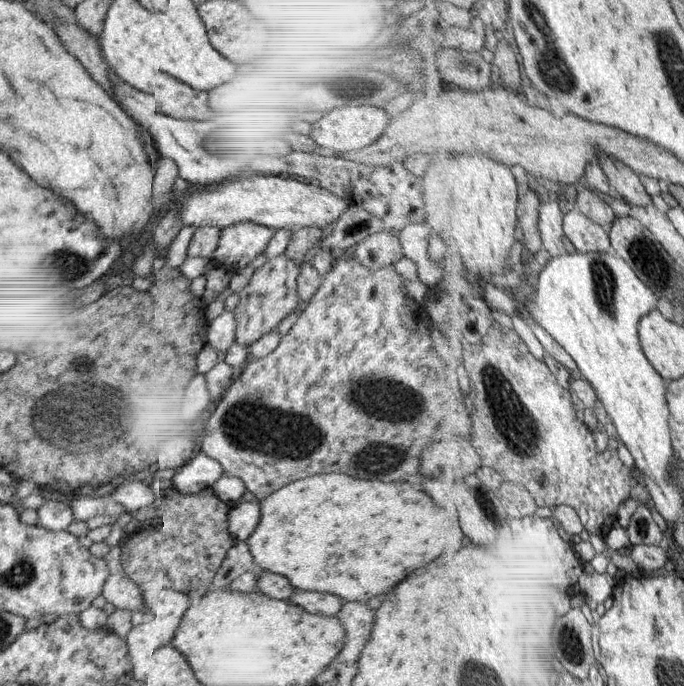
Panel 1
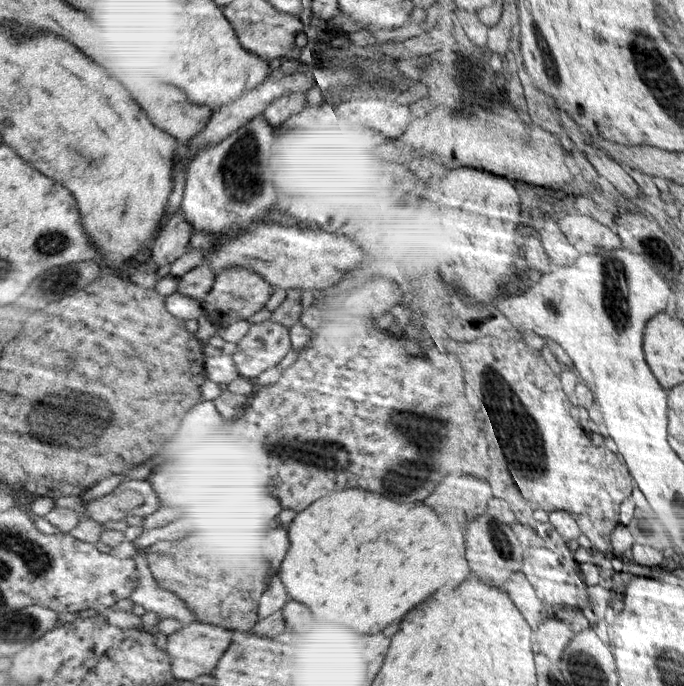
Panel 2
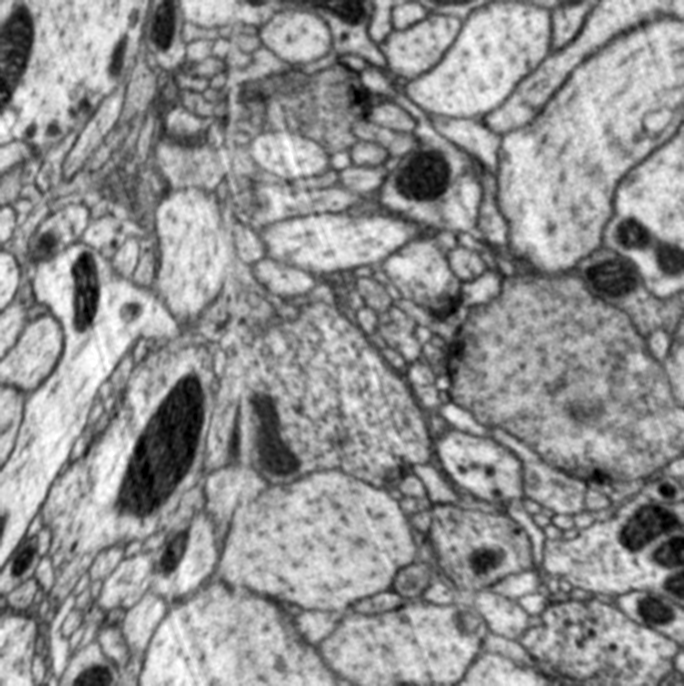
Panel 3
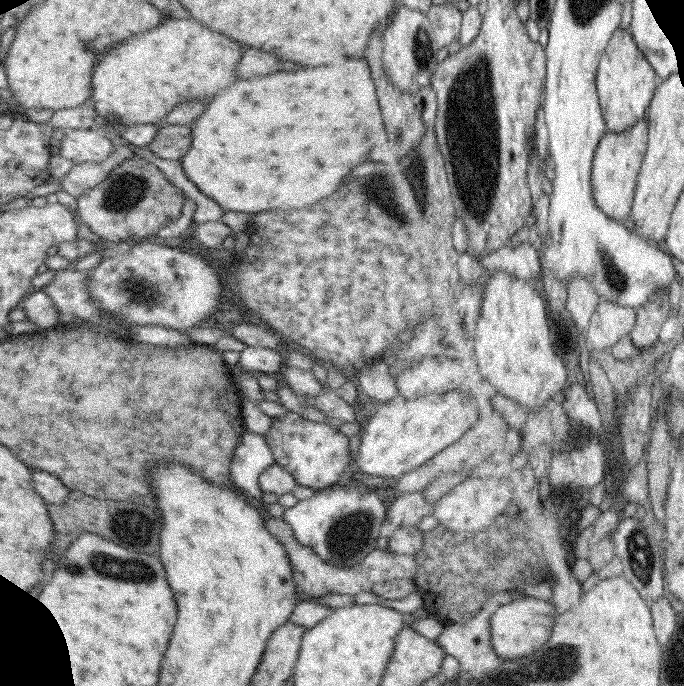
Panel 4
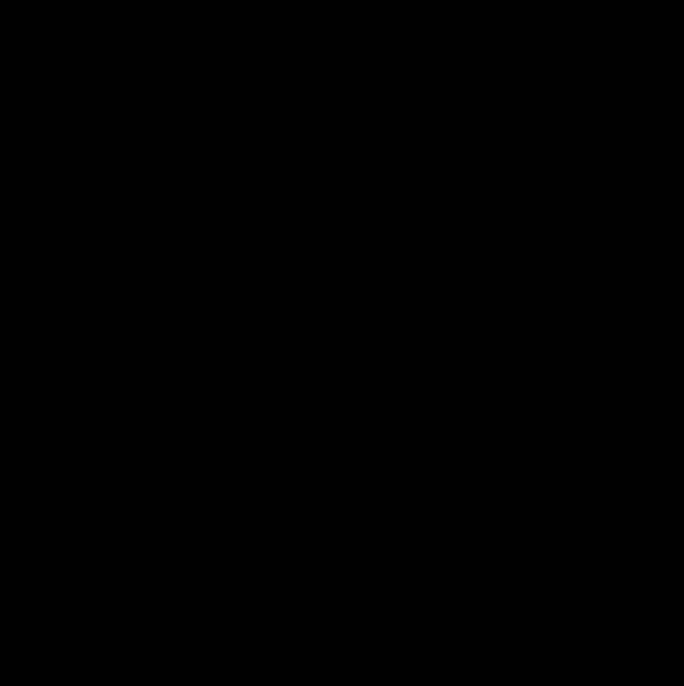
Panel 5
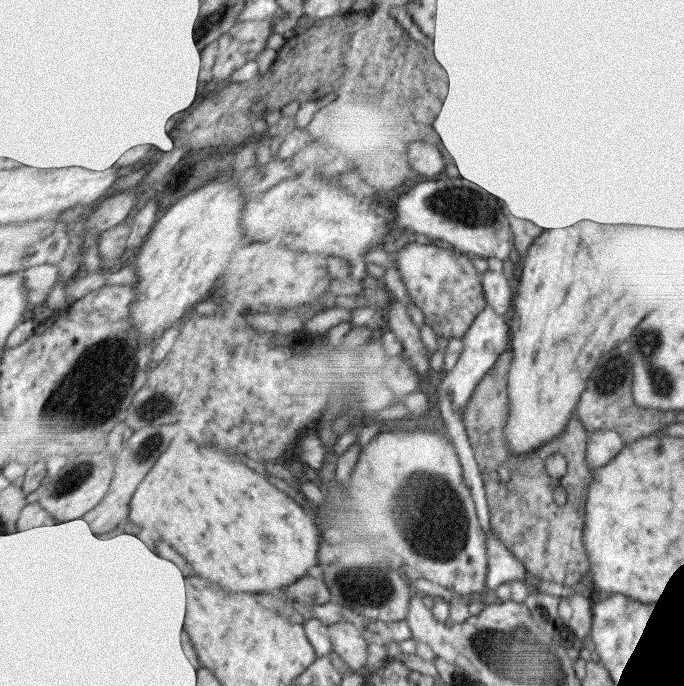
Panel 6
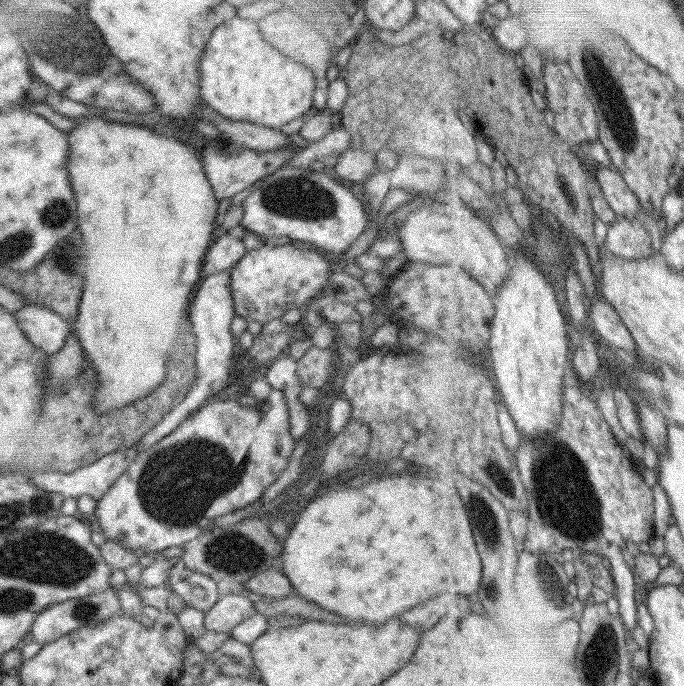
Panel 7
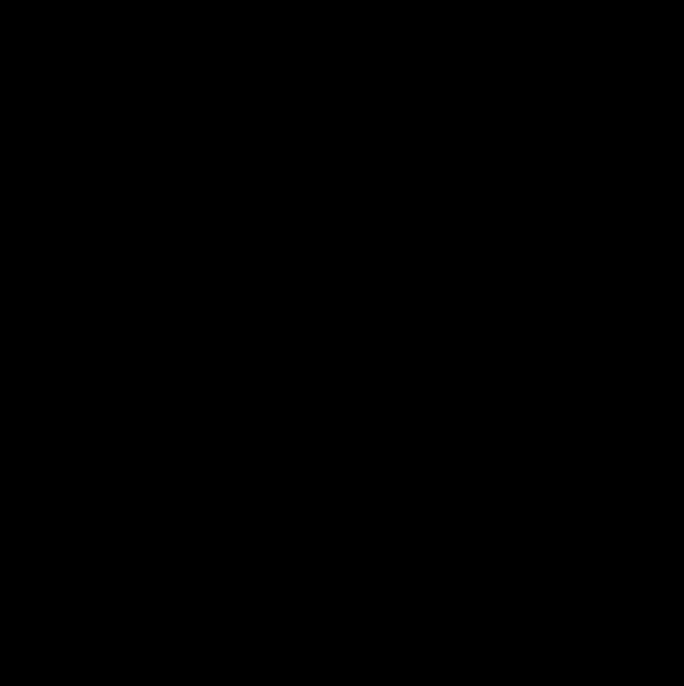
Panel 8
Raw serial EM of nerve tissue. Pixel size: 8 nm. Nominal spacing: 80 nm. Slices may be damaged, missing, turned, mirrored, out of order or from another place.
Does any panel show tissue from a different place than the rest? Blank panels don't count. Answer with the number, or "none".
none

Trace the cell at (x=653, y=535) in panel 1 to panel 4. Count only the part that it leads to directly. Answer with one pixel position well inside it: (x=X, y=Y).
(x=542, y=8)

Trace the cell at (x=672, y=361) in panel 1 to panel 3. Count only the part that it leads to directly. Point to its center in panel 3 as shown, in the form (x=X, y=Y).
(x=25, y=364)

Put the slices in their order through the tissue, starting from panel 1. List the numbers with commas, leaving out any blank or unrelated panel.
1, 2, 3, 4, 6, 7

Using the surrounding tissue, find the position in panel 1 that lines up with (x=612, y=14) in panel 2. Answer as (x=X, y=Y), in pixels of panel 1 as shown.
(x=635, y=0)

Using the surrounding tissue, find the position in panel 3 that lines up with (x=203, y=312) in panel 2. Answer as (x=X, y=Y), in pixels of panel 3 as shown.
(x=465, y=298)

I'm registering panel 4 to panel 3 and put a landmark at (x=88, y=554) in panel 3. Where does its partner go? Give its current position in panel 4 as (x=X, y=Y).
(x=487, y=37)

